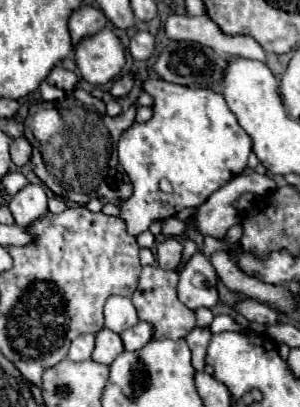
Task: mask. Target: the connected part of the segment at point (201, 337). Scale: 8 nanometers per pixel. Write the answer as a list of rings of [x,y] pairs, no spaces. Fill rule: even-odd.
[[[193,328],[185,336],[185,342],[191,350],[191,362],[193,362],[195,370],[199,370],[199,372],[203,372],[203,366],[205,366],[205,352],[207,352],[209,340],[211,340],[209,328]]]

